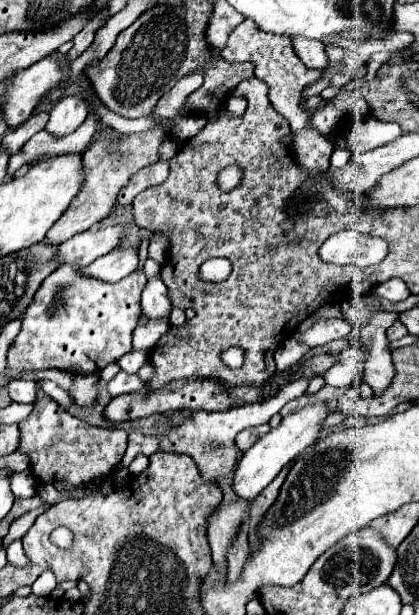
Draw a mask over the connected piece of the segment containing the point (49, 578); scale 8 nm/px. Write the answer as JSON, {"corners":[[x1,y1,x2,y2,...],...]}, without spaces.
{"corners":[[45,569,45,571,37,577,37,581,31,585,31,589,33,589,35,595,49,595,55,587,57,587,57,581,55,581,55,575,53,575,51,569]]}

